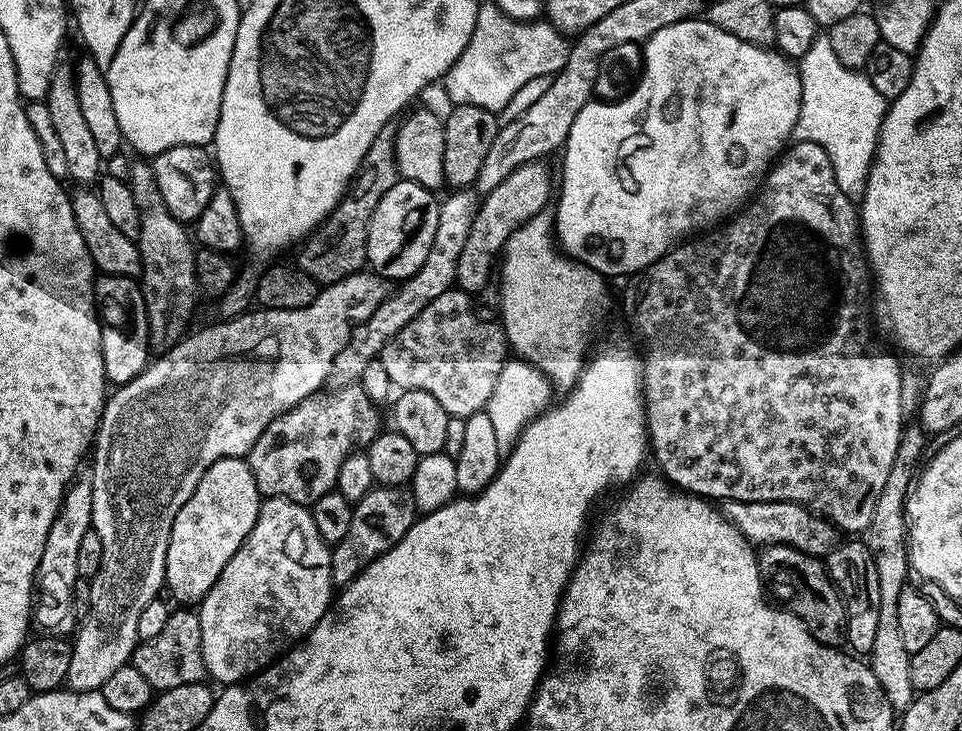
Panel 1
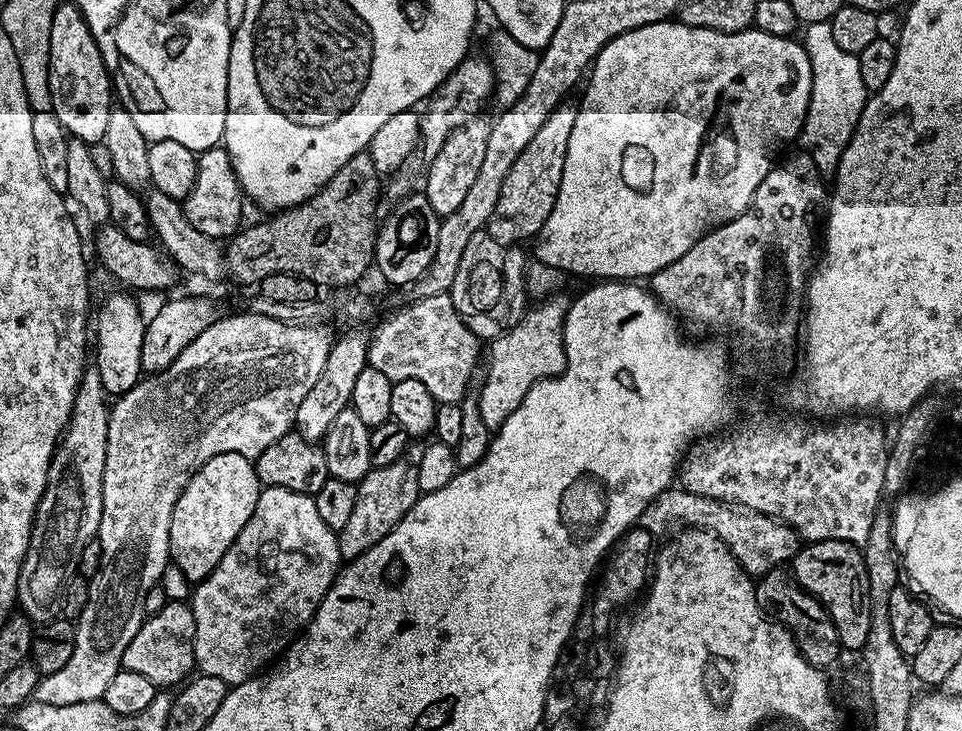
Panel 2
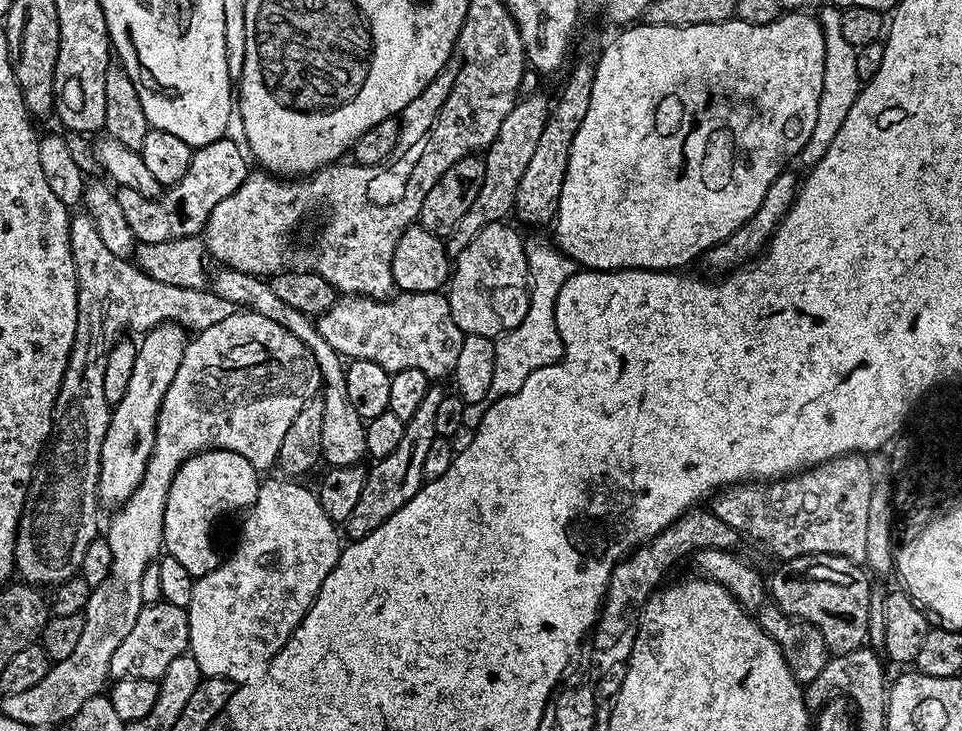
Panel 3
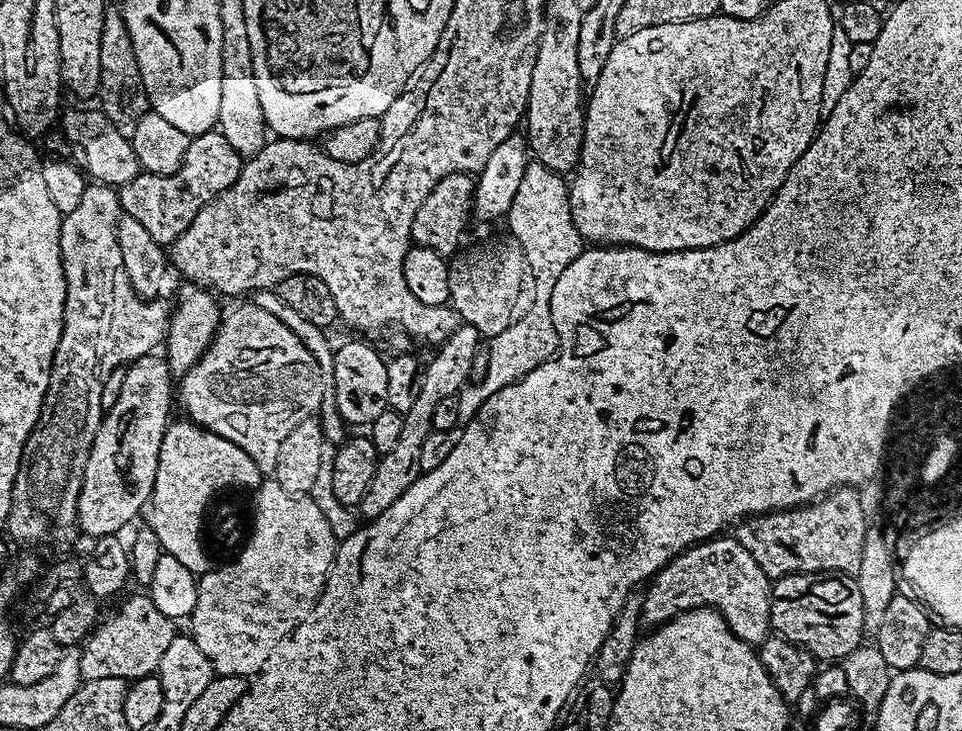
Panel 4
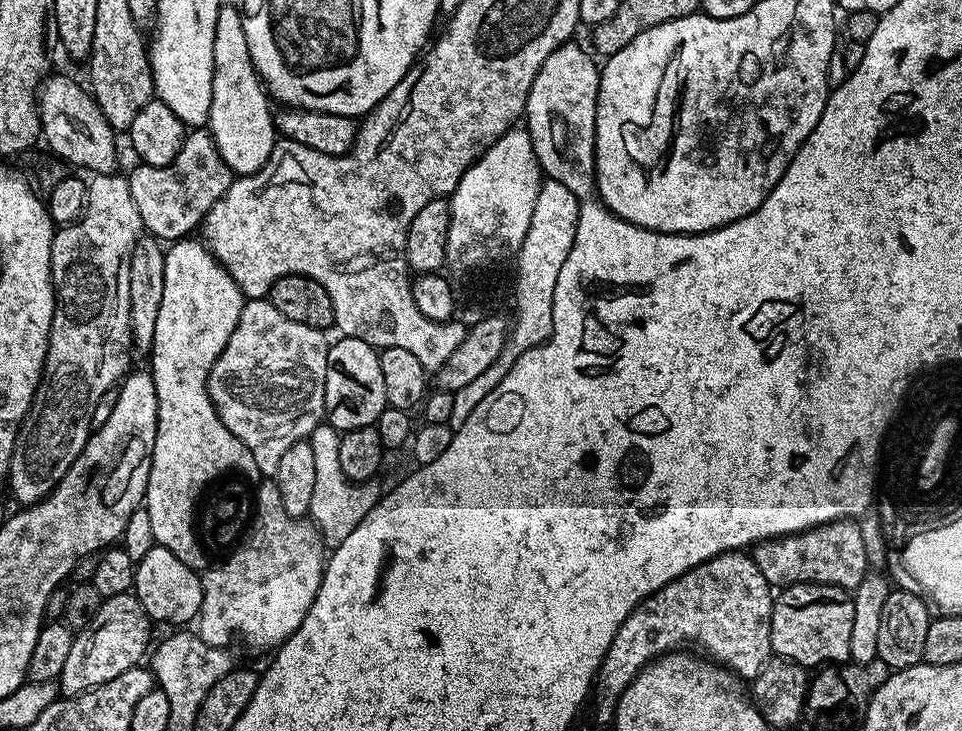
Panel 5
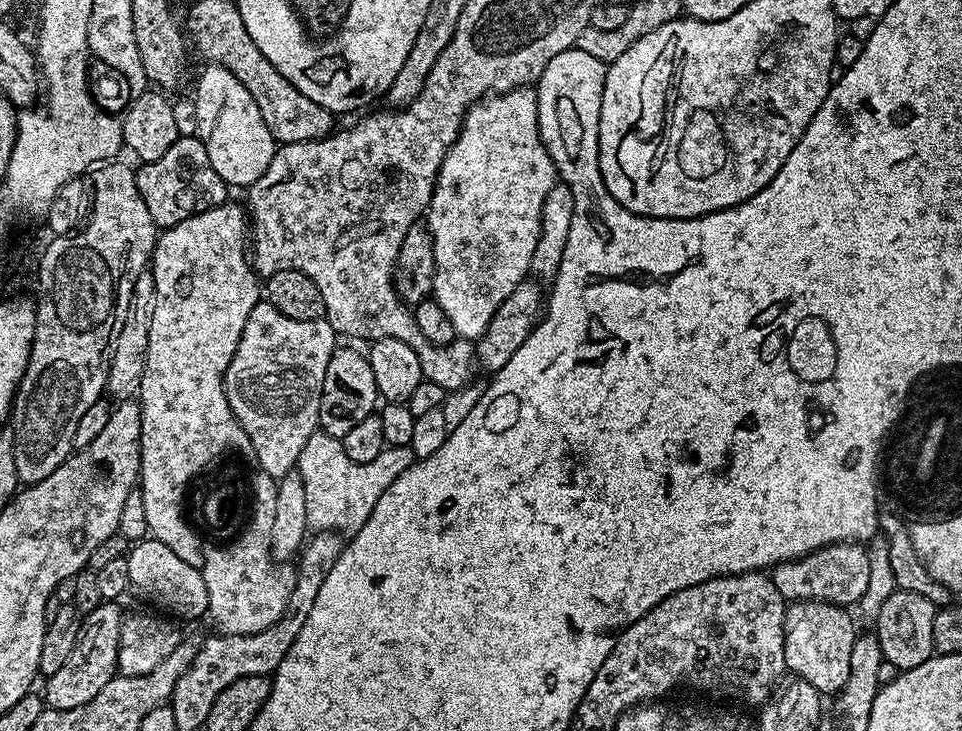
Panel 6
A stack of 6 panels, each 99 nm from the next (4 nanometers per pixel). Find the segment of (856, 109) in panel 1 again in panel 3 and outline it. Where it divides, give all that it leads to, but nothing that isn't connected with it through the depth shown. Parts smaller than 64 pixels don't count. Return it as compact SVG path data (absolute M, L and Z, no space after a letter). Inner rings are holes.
M835 6L821 7L818 12L820 29L826 42L826 62L822 70L822 98L818 98L818 118L814 121L814 134L810 134L810 142L800 151L799 159L805 160L805 165L817 164L826 154L830 142L834 140L834 134L838 134L838 126L846 120L846 114L850 112L850 106L854 104L854 98L859 94L862 81L858 76L857 63L855 61L857 49L846 38L842 38L841 9Z

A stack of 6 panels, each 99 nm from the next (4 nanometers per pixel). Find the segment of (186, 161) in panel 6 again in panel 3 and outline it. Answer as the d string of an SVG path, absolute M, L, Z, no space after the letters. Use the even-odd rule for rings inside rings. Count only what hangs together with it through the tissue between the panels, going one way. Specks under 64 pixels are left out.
M225 138L195 149L186 174L182 174L176 184L167 185L154 200L138 194L138 190L117 187L115 193L118 206L122 209L122 215L126 218L133 237L140 244L149 244L180 240L183 236L200 236L214 206L218 206L222 198L230 198L230 194L234 194L234 190L238 190L238 186L242 186L248 176L249 157L245 149L237 144L231 138Z

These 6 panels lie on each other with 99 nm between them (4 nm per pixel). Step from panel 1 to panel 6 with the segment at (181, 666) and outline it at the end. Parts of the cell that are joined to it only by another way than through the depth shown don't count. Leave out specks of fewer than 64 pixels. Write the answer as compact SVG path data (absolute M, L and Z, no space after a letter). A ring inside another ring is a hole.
M101 602L93 612L83 617L78 634L78 642L74 650L70 650L70 658L66 658L57 672L43 681L42 695L45 705L57 710L74 710L74 706L82 706L106 686L113 676L117 675L118 650L120 649L120 625L122 623L121 605L116 602Z

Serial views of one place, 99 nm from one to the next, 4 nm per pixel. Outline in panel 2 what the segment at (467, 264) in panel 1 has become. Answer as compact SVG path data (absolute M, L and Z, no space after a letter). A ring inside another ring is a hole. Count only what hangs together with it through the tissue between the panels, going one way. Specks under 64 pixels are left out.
M565 102L559 104L542 122L538 134L522 154L518 154L518 162L510 166L510 174L506 174L506 182L502 182L502 190L498 194L498 206L494 206L494 214L490 214L486 225L486 232L500 243L519 245L522 240L531 241L540 235L542 226L546 226L546 218L550 218L550 210L554 210L554 202L562 186L562 170L566 166L566 150L570 146L570 133L574 130L574 120L578 108L575 103Z

